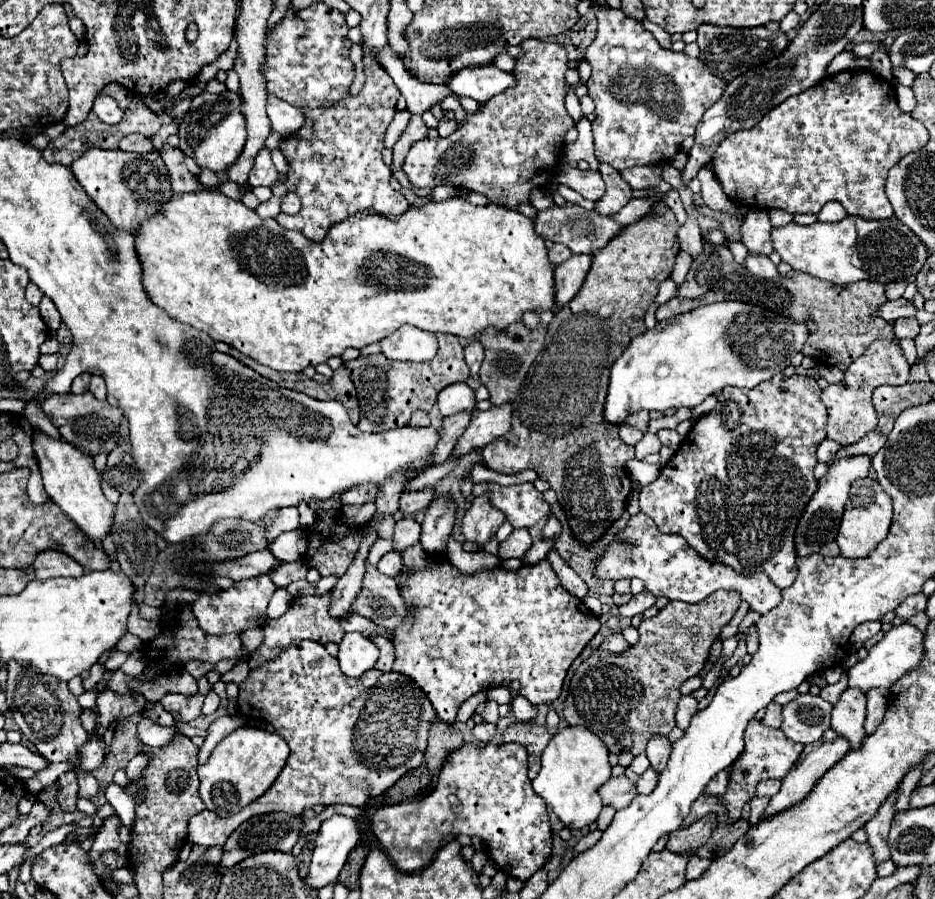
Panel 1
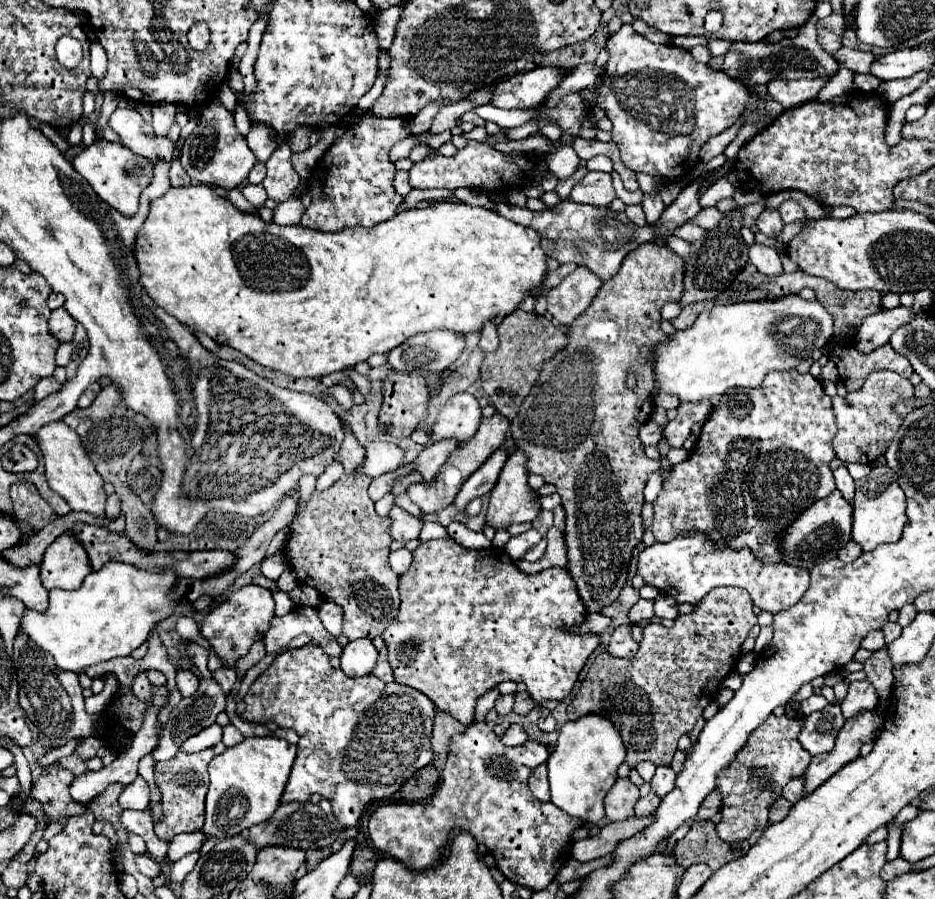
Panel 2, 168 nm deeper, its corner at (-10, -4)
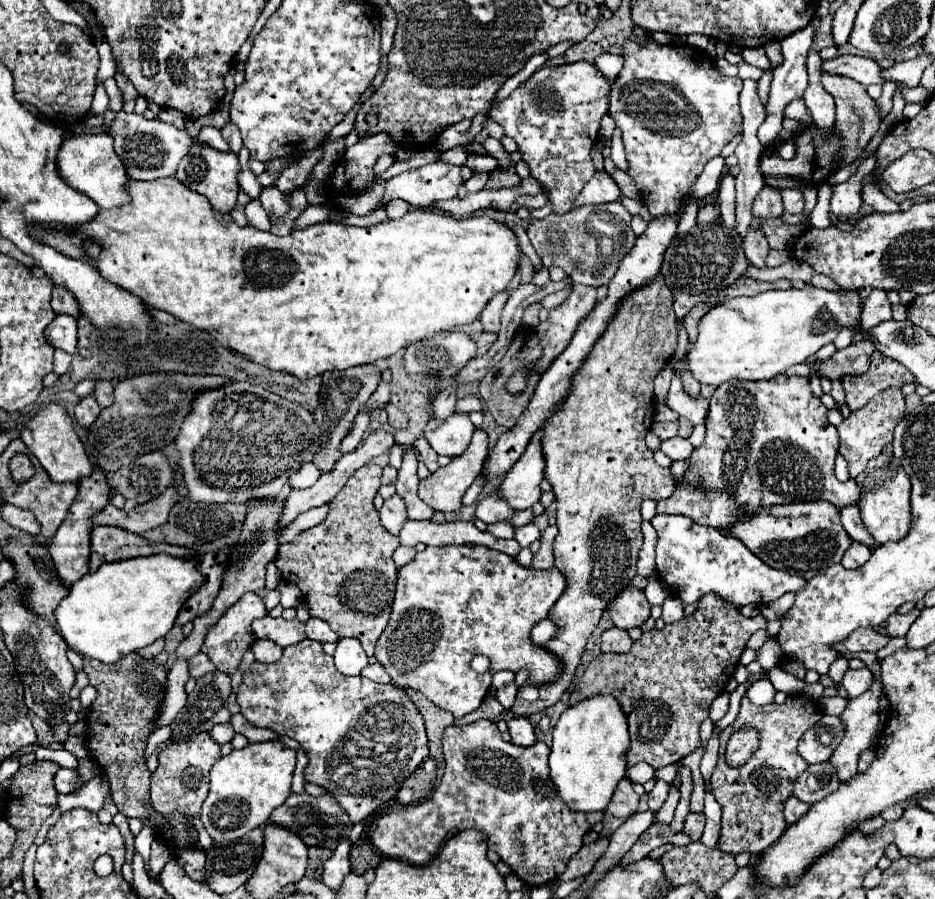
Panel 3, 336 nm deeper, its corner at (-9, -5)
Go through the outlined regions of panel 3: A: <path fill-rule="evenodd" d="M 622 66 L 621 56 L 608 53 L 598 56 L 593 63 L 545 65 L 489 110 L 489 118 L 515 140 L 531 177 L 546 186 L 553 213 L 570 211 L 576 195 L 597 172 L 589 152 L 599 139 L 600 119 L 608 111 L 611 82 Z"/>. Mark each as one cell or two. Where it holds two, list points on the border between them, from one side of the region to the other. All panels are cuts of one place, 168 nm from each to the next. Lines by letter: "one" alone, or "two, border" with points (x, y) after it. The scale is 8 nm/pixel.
A: two, border (593, 63), (594, 67), (610, 83)

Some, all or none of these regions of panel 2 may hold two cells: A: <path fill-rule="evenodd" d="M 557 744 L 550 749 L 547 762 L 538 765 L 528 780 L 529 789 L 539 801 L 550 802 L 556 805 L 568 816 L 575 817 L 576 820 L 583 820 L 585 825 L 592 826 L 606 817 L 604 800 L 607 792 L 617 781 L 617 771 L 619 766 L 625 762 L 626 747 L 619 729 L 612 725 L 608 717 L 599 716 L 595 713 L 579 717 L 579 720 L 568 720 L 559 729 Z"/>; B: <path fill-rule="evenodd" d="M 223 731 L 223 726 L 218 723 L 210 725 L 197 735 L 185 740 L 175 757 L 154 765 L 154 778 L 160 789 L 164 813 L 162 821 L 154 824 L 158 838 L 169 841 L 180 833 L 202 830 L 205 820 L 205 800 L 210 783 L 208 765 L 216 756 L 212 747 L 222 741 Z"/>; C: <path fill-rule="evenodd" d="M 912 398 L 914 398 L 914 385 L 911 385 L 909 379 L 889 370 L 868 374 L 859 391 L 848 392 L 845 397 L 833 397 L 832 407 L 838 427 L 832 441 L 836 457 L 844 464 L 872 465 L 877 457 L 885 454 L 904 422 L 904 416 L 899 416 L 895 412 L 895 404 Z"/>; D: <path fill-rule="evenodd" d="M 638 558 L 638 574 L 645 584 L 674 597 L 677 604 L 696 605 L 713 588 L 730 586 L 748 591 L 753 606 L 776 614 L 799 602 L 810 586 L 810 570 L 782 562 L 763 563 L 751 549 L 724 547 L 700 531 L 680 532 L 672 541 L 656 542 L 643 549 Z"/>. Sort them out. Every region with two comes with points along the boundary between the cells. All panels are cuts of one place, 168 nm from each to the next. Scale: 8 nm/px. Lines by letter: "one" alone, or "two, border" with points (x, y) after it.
A: two, border (547, 762), (548, 782), (550, 801)
B: two, border (211, 748), (208, 747), (193, 752), (180, 752)
C: one
D: one

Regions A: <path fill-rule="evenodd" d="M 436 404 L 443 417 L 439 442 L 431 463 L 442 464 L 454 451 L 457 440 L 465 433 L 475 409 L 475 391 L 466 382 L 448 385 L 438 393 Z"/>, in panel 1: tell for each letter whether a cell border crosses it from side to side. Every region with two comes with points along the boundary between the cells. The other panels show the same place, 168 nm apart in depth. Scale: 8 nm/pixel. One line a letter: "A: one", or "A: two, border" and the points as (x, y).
A: two, border (471, 410), (459, 411), (443, 418)

